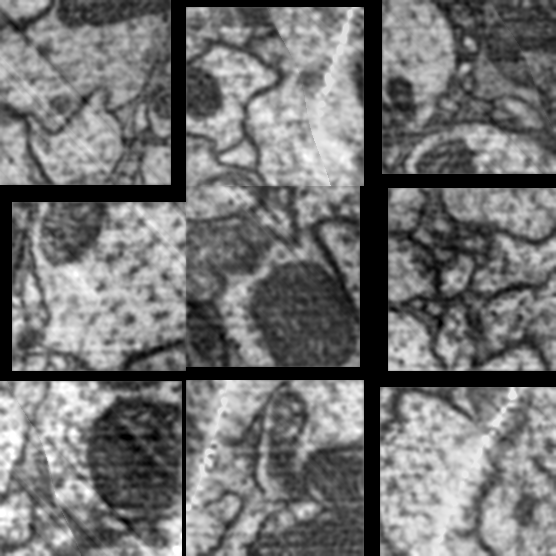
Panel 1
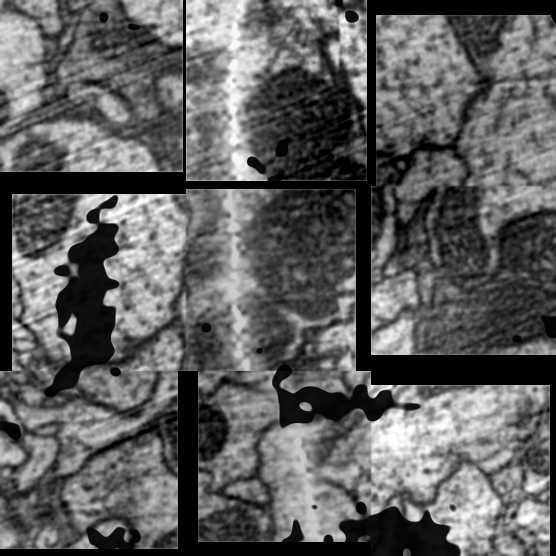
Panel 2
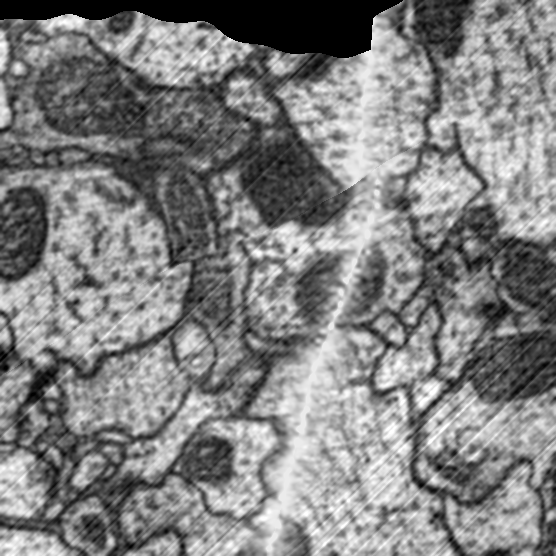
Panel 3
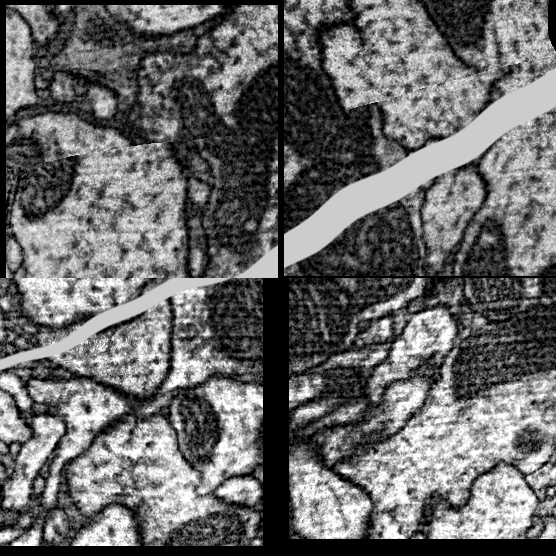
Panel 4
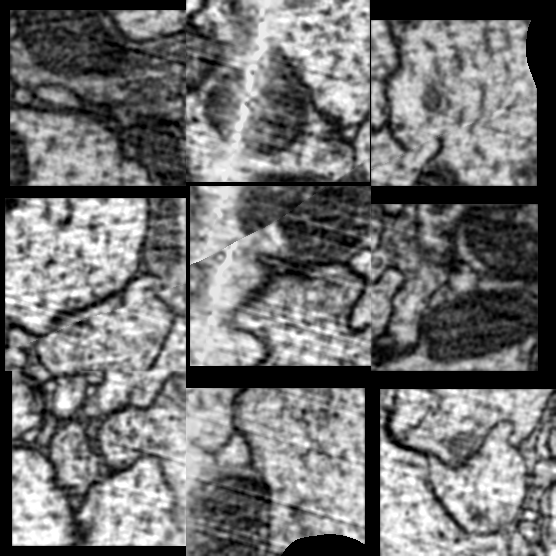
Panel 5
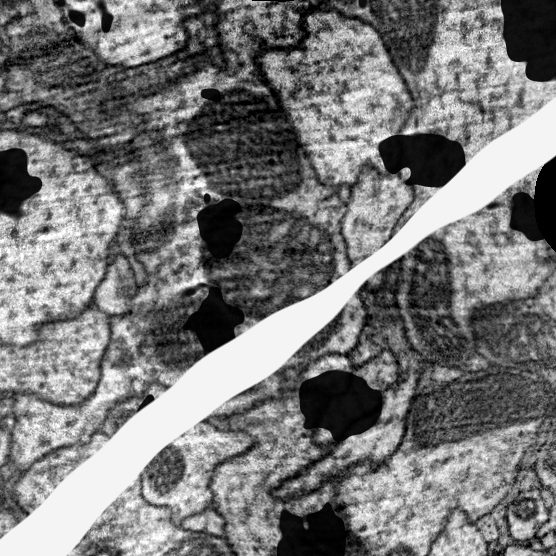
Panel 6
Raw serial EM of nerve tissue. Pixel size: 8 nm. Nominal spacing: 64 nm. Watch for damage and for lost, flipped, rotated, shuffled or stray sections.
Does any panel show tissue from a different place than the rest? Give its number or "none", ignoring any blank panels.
none

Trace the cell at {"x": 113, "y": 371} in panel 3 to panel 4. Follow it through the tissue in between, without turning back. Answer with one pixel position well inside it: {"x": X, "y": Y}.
{"x": 133, "y": 357}

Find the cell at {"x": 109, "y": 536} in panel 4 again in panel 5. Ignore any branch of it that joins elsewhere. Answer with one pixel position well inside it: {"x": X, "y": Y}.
{"x": 127, "y": 517}

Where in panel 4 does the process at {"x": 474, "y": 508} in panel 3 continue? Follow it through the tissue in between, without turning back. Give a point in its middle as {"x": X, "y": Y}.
{"x": 496, "y": 521}

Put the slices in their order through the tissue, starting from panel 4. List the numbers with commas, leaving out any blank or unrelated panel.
4, 2, 6, 1, 5, 3

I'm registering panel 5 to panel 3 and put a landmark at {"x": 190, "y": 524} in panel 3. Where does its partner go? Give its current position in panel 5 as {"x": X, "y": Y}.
{"x": 177, "y": 445}

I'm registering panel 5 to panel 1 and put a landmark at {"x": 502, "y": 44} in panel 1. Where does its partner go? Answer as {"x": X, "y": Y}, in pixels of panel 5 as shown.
{"x": 42, "y": 33}

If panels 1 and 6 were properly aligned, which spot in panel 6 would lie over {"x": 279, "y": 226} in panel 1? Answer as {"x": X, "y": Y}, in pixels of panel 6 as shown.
{"x": 211, "y": 59}

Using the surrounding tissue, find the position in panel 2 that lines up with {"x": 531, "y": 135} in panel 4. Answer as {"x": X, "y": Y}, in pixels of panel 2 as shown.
{"x": 506, "y": 120}

